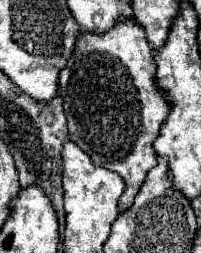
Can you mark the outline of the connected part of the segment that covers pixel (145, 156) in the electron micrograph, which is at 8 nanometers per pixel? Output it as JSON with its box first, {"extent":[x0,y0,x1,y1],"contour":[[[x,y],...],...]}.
{"extent":[59,18,169,212],"contour":[[[131,18],[131,22],[119,22],[119,26],[113,26],[107,34],[79,34],[75,50],[59,74],[59,94],[63,96],[69,138],[81,146],[81,150],[85,150],[95,164],[117,172],[125,180],[125,192],[119,200],[121,212],[133,204],[147,172],[157,164],[153,142],[159,136],[159,128],[169,112],[165,96],[159,94],[155,86],[155,64],[151,56],[153,52],[143,28]]]}

